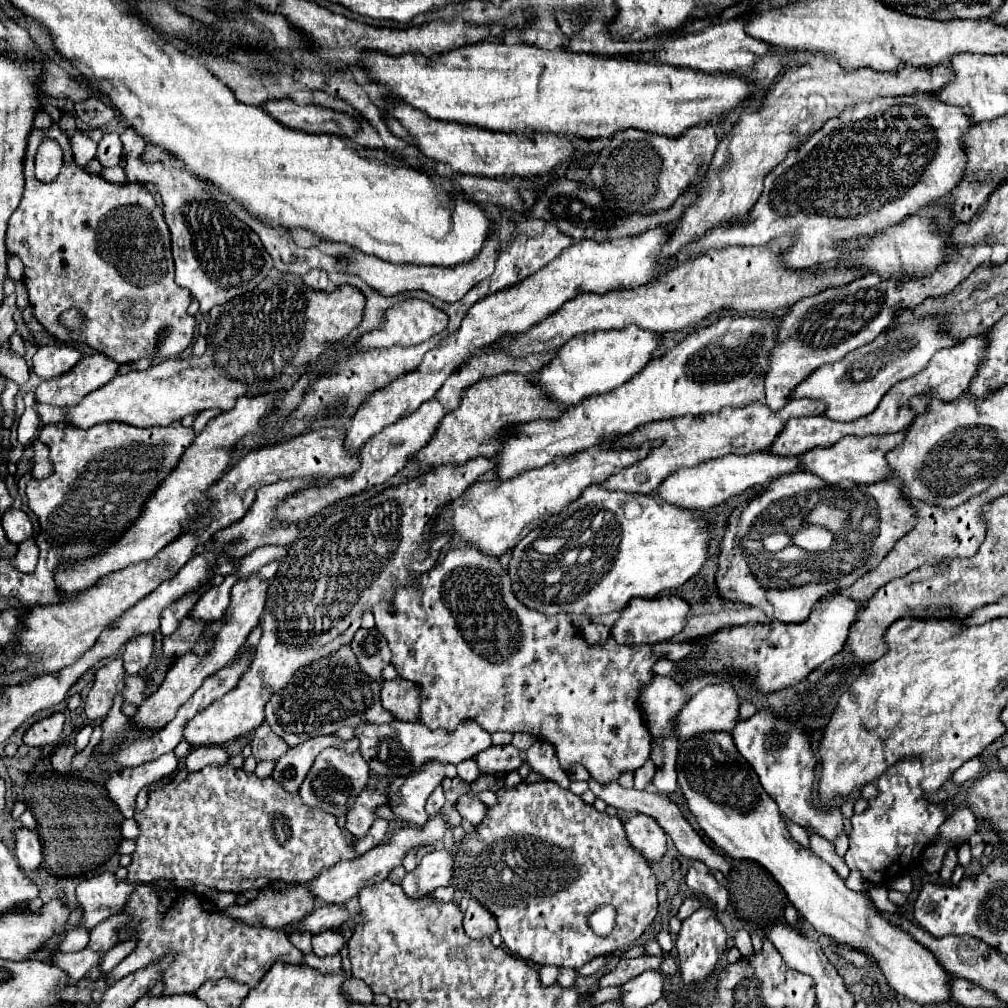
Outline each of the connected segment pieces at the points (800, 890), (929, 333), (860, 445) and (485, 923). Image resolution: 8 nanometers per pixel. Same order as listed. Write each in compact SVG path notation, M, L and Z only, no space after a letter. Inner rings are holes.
M723 730L721 732L701 732L681 742L679 754L677 754L677 784L683 796L687 798L687 806L693 812L697 824L715 842L715 846L721 848L727 856L735 860L753 860L761 864L775 878L775 882L783 888L783 892L787 894L789 902L797 908L797 912L809 924L813 924L817 932L869 956L879 966L879 970L885 974L889 986L897 994L907 996L917 1004L937 1004L937 1002L951 1000L949 998L949 974L941 970L941 964L937 962L937 958L933 958L933 954L923 944L919 944L909 932L889 922L875 908L875 904L871 902L867 894L849 890L845 886L845 880L839 878L827 862L823 862L817 854L803 848L799 842L791 838L785 822L781 820L777 804L765 794L765 790L759 784L757 774L735 748L731 732L723 732Z
M923 316L901 326L889 326L873 342L861 346L859 350L853 350L843 360L817 368L805 382L795 388L791 398L823 400L827 404L827 418L841 422L857 420L861 416L871 414L893 384L921 372L937 350L951 348L959 342L961 340L953 338L941 328L937 316Z
M905 432L897 434L883 434L883 436L863 436L863 438L843 438L841 442L829 446L829 448L813 448L799 456L801 470L813 472L819 478L823 478L829 484L837 484L839 480L853 480L859 484L873 484L879 480L885 480L893 474L893 468L889 466L885 454L893 450L901 440L905 438Z
M469 900L469 906L463 918L463 928L469 938L479 940L485 936L493 936L493 932L497 930L497 922L477 900Z

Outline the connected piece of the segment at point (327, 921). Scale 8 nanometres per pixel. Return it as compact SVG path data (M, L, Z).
M331 904L331 906L323 906L313 910L301 924L297 924L295 928L299 930L307 930L311 934L317 934L321 930L329 930L329 928L341 928L347 920L351 918L349 910L345 906L339 904Z

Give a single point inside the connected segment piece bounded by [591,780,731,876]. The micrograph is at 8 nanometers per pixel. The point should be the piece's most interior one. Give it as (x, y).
(687, 841)

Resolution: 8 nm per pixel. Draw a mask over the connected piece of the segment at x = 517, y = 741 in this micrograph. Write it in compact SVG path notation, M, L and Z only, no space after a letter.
M519 732L519 734L513 734L513 740L511 740L511 744L515 746L515 748L519 748L521 752L525 752L525 750L529 750L529 746L533 744L533 736L531 734L525 734L525 732Z

